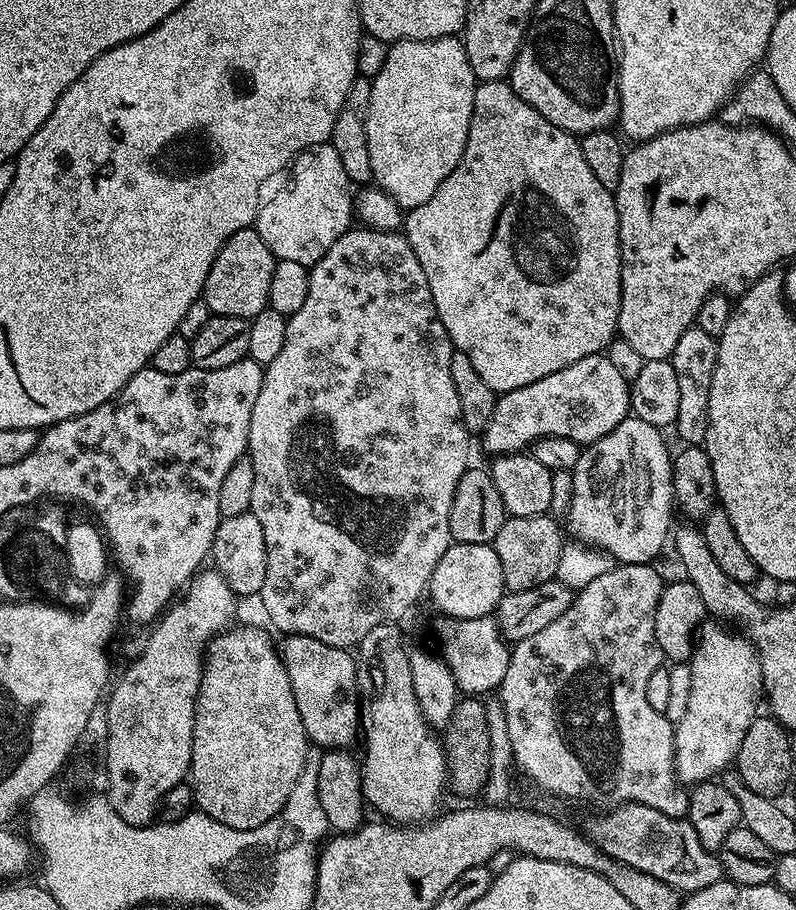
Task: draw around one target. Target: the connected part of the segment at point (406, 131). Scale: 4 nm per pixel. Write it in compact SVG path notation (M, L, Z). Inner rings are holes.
M459 35L438 38L437 40L398 40L389 47L386 54L386 62L382 62L382 70L371 77L372 89L370 90L370 106L368 107L368 125L366 126L366 138L370 150L370 170L375 187L380 188L389 198L400 207L401 210L417 208L422 202L430 202L430 197L442 182L458 166L462 158L462 150L466 150L466 138L470 130L470 118L474 110L474 90L478 83L474 70L470 70L470 58L466 58L463 39Z

